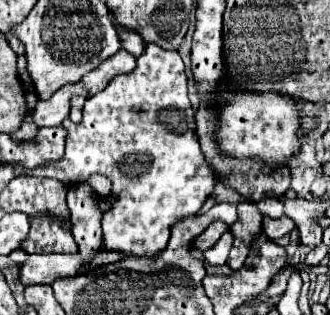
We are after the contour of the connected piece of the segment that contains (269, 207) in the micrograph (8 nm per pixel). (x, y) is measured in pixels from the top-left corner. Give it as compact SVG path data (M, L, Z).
M266 198L266 200L260 200L256 206L258 206L260 214L270 216L270 218L280 218L280 216L284 214L284 206L282 206L276 198Z

